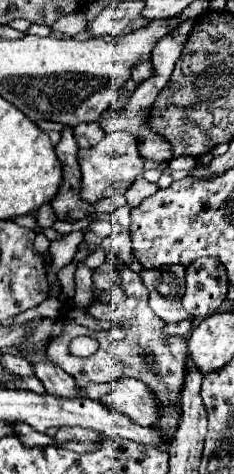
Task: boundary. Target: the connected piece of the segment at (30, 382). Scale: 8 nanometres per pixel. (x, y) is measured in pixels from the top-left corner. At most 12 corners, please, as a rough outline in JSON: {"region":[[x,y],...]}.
{"region":[[35,376],[22,377],[17,389],[45,394],[45,388]]}

